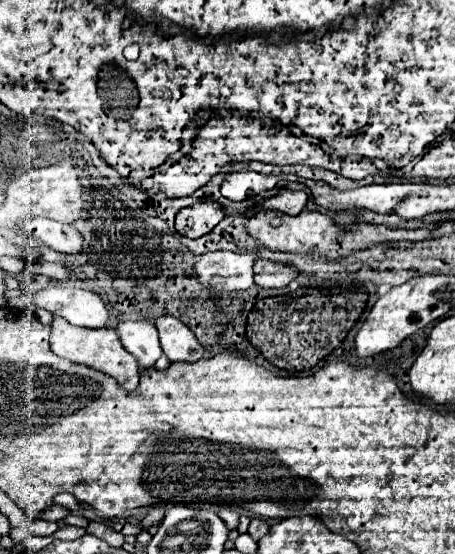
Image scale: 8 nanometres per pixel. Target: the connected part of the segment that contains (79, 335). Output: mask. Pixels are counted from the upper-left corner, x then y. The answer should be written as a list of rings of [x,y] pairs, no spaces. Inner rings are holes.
[[[54,318],[52,320],[52,336],[50,336],[50,346],[52,352],[60,358],[66,358],[70,362],[76,364],[84,364],[88,368],[94,368],[98,372],[104,372],[108,376],[112,376],[124,390],[132,392],[138,386],[138,378],[140,378],[140,368],[138,362],[134,360],[132,354],[128,354],[114,328],[102,328],[102,330],[90,330],[90,328],[80,328],[80,326],[72,326],[68,320],[62,318]]]

